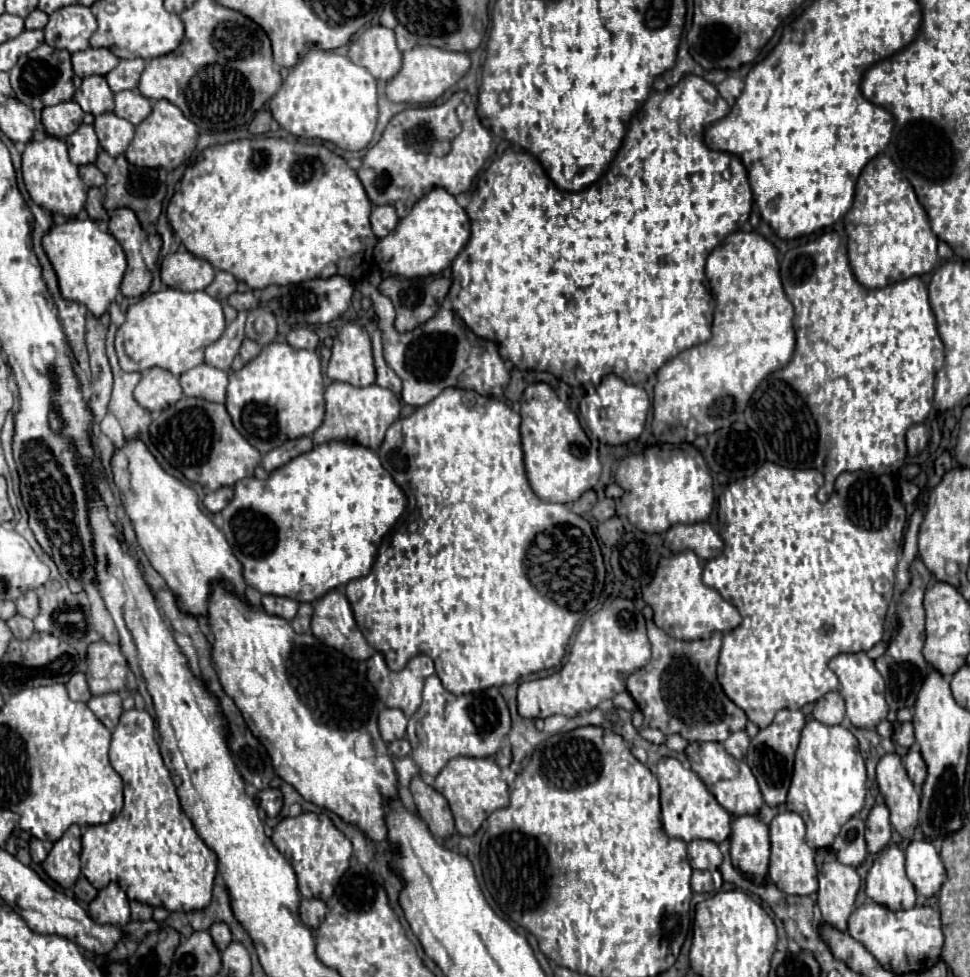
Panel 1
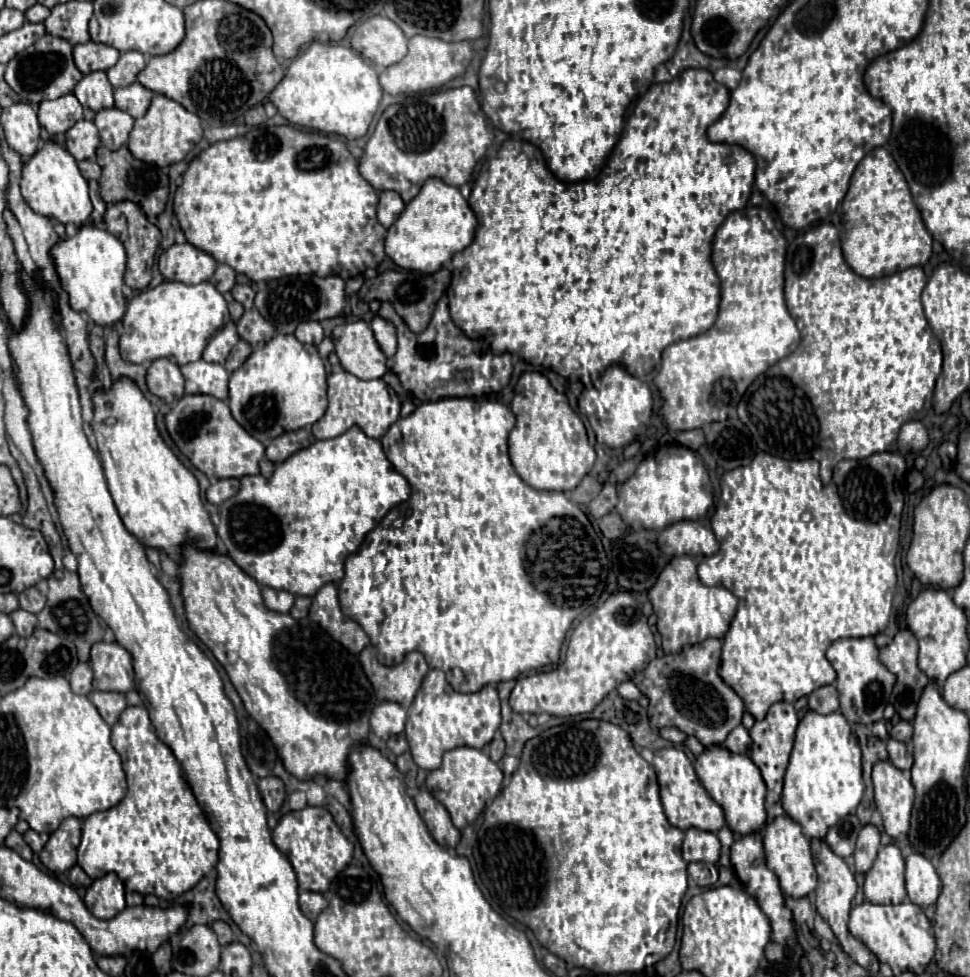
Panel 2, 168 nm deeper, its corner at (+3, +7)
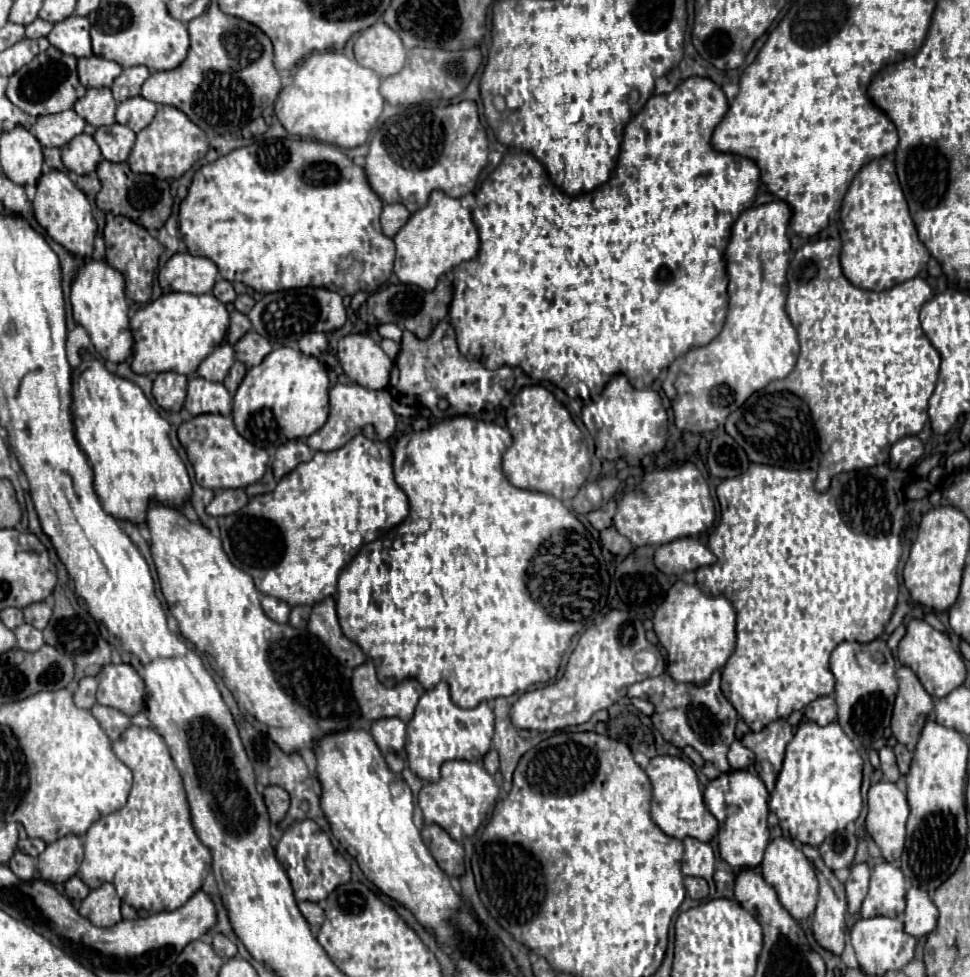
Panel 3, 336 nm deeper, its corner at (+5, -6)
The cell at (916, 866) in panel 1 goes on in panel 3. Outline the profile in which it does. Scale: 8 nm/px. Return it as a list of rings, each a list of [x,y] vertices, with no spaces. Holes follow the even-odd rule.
[[[908,889],[906,893],[906,911],[904,911],[904,929],[914,937],[924,937],[934,931],[938,921],[938,909],[930,899],[926,889]]]

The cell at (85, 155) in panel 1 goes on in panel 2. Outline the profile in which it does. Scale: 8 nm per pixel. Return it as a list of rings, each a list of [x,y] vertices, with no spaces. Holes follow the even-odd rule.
[[[78,120],[68,132],[66,132],[66,150],[80,162],[94,158],[96,148],[100,144],[98,130],[94,122],[88,120]]]

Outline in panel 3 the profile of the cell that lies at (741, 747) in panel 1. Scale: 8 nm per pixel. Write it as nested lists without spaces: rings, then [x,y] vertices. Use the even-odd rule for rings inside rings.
[[[736,739],[736,741],[730,745],[728,761],[730,761],[730,767],[732,767],[732,769],[746,769],[746,767],[754,761],[754,753]]]

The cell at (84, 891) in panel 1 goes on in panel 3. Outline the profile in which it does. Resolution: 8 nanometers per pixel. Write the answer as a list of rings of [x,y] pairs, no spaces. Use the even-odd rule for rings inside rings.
[[[78,877],[68,879],[64,887],[66,887],[66,895],[68,895],[72,901],[76,901],[76,903],[78,903],[78,901],[82,901],[82,899],[90,893],[90,889],[88,889],[88,887],[78,879]]]

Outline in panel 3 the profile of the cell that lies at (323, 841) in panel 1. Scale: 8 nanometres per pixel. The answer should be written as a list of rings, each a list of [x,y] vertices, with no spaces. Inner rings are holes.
[[[310,819],[290,825],[276,845],[276,859],[282,863],[290,877],[294,897],[298,901],[318,903],[328,897],[338,885],[350,881],[350,863],[332,847],[328,835]]]

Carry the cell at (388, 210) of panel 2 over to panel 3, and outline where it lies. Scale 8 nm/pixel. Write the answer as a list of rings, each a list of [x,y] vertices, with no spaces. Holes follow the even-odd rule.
[[[400,203],[384,205],[382,215],[380,215],[380,225],[382,225],[384,235],[394,237],[398,233],[398,229],[408,221],[408,217],[410,217],[410,213],[408,213],[408,209],[404,209],[404,205],[400,205]]]

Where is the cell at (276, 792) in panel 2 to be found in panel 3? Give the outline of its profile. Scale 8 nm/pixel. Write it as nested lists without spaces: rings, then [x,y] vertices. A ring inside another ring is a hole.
[[[270,785],[270,787],[264,789],[264,801],[266,801],[268,813],[270,813],[270,821],[272,823],[282,821],[288,807],[290,807],[290,795],[282,787]]]

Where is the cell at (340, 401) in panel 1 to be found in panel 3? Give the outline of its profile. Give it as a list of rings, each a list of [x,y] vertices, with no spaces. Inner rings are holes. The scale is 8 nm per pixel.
[[[334,385],[330,389],[330,415],[322,429],[312,433],[306,443],[314,451],[336,451],[344,447],[354,435],[364,435],[372,441],[388,441],[396,429],[396,415],[392,411],[392,397],[384,391],[370,391],[360,385]]]

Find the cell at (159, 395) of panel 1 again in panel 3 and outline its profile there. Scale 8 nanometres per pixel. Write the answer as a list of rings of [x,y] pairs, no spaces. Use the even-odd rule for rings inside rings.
[[[160,373],[154,379],[152,395],[156,403],[166,411],[180,411],[186,399],[186,375],[180,373]]]

